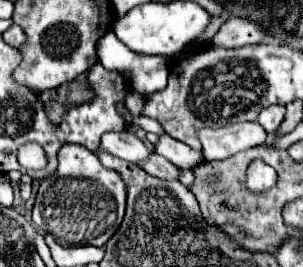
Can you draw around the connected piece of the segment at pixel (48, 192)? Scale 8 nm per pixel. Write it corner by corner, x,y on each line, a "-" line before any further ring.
65,144
57,156
57,172
41,180
33,206
37,232
51,234
61,246
105,246
125,216
127,190
121,176
103,168
99,158
79,144

